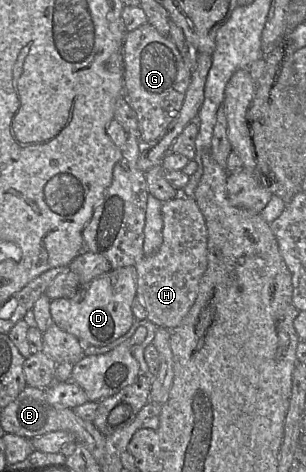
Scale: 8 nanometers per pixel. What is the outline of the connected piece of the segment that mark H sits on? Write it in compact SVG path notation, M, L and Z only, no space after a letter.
M179 194L162 202L163 241L151 256L144 256L135 265L136 296L142 301L147 319L159 328L177 327L194 304L199 282L207 268L208 231L202 212L193 197Z

